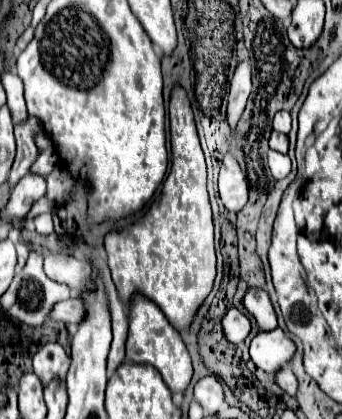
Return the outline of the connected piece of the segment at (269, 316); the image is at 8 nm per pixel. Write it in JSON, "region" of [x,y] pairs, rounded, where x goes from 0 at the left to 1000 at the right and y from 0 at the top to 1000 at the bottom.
{"region":[[[728,690],[711,723],[722,742],[751,761],[751,776],[769,790],[792,790],[810,780],[810,752],[775,690]]]}

